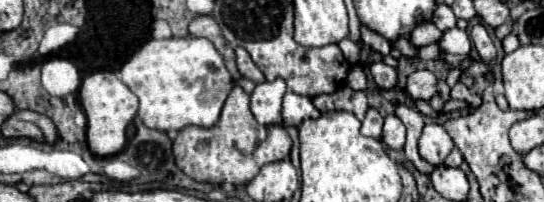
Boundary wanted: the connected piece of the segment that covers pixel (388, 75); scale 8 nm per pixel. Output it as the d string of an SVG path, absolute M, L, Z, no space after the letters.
M371 62L367 64L371 74L373 74L373 80L379 88L393 88L397 84L397 72L395 68L387 66L385 62Z

